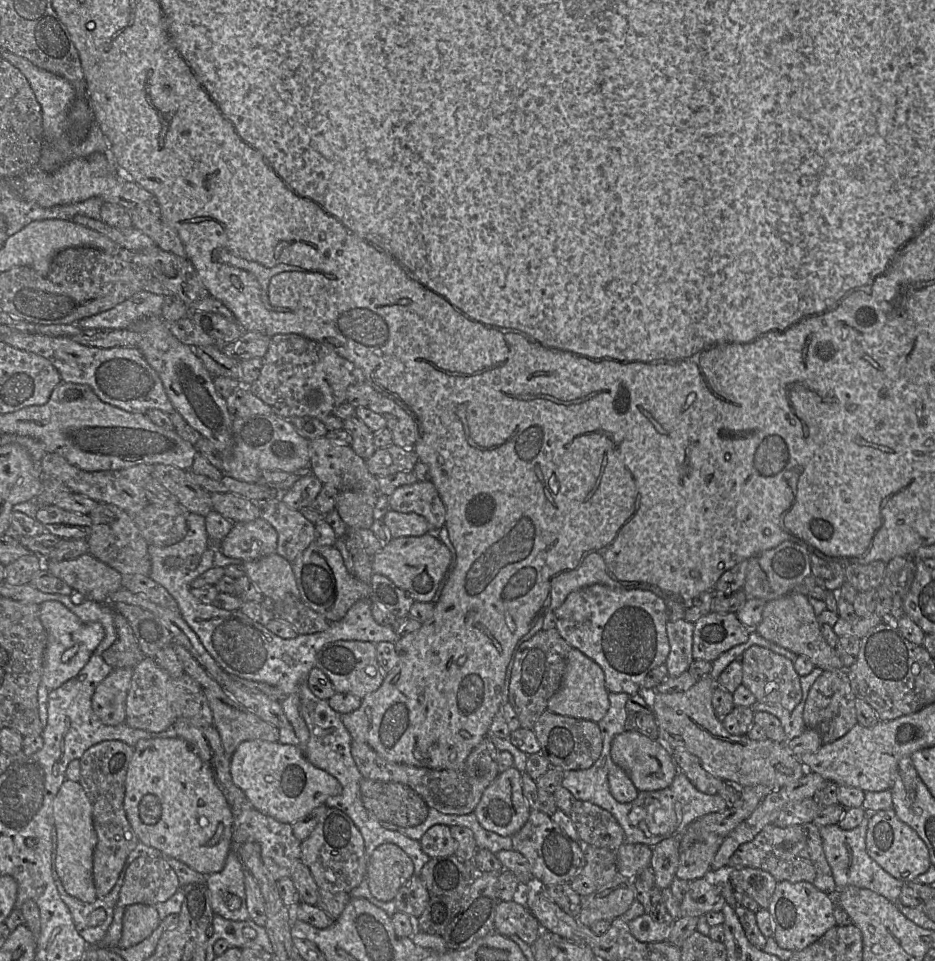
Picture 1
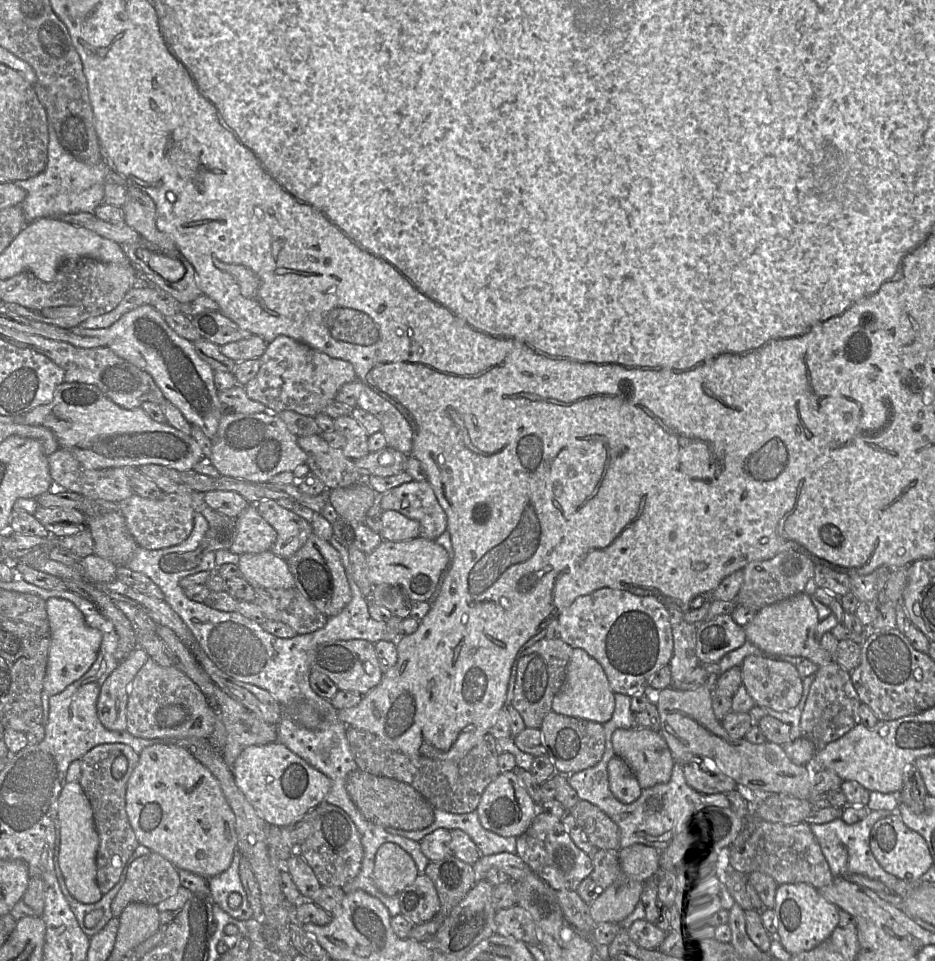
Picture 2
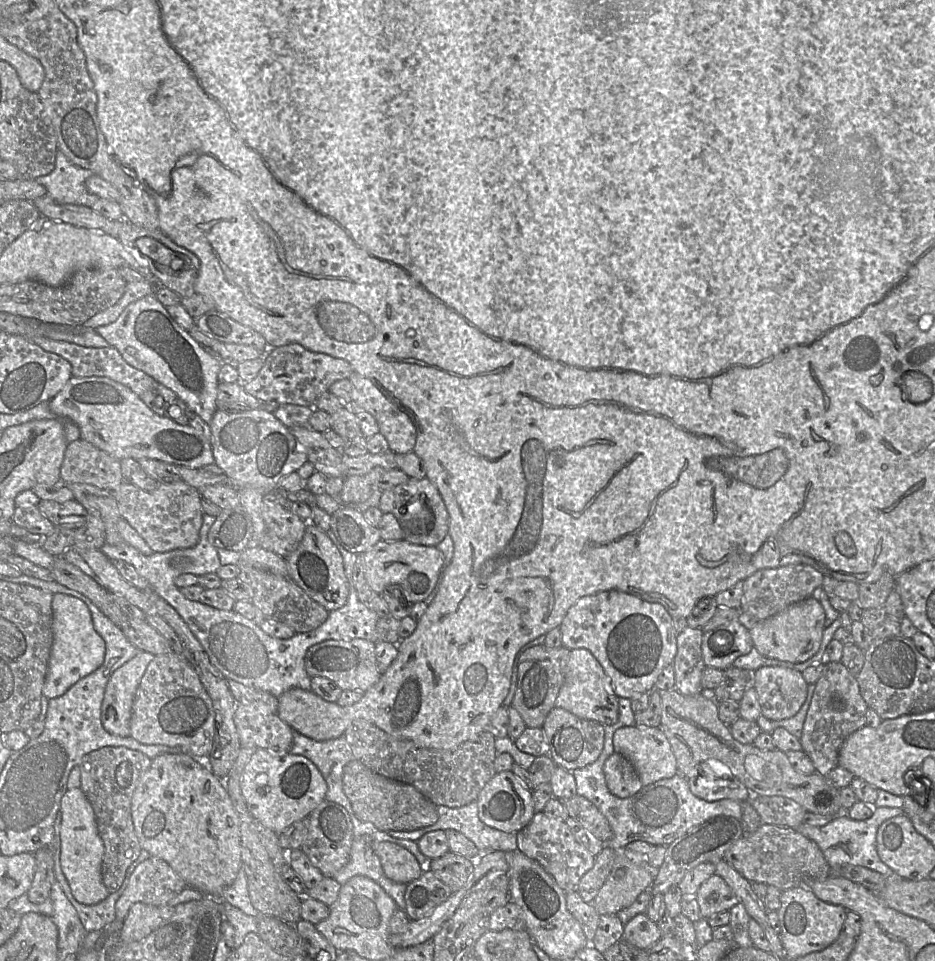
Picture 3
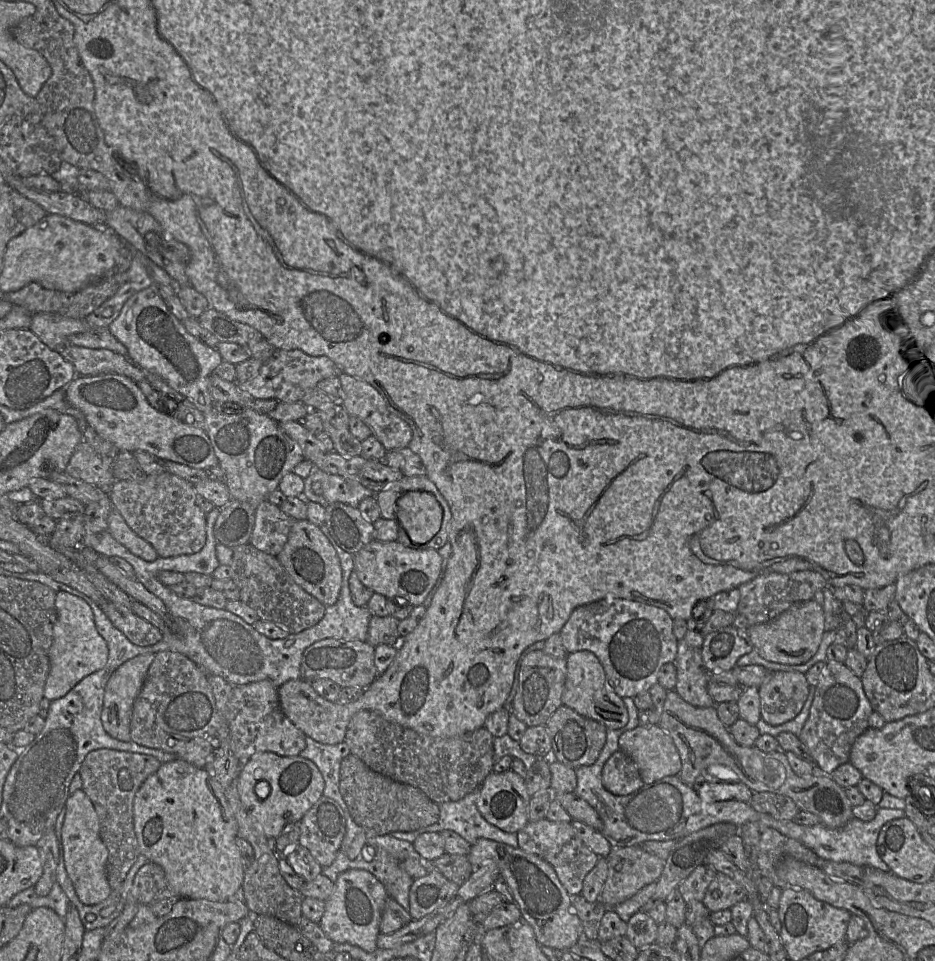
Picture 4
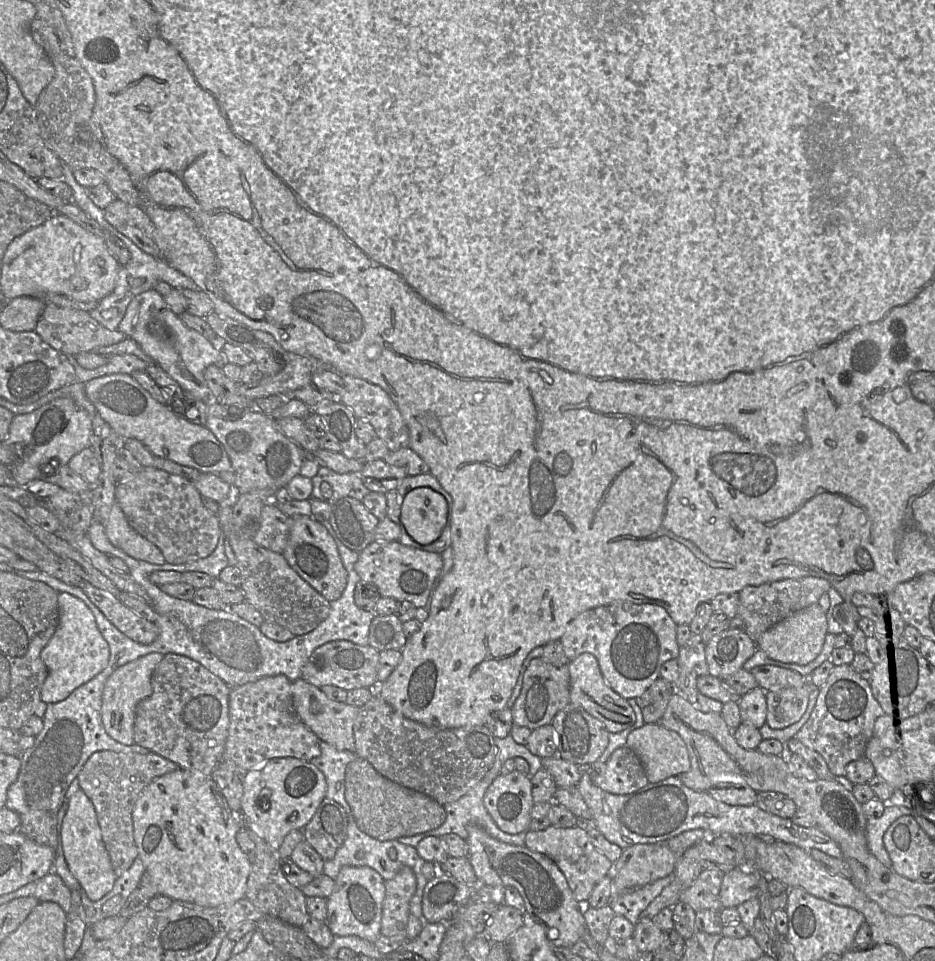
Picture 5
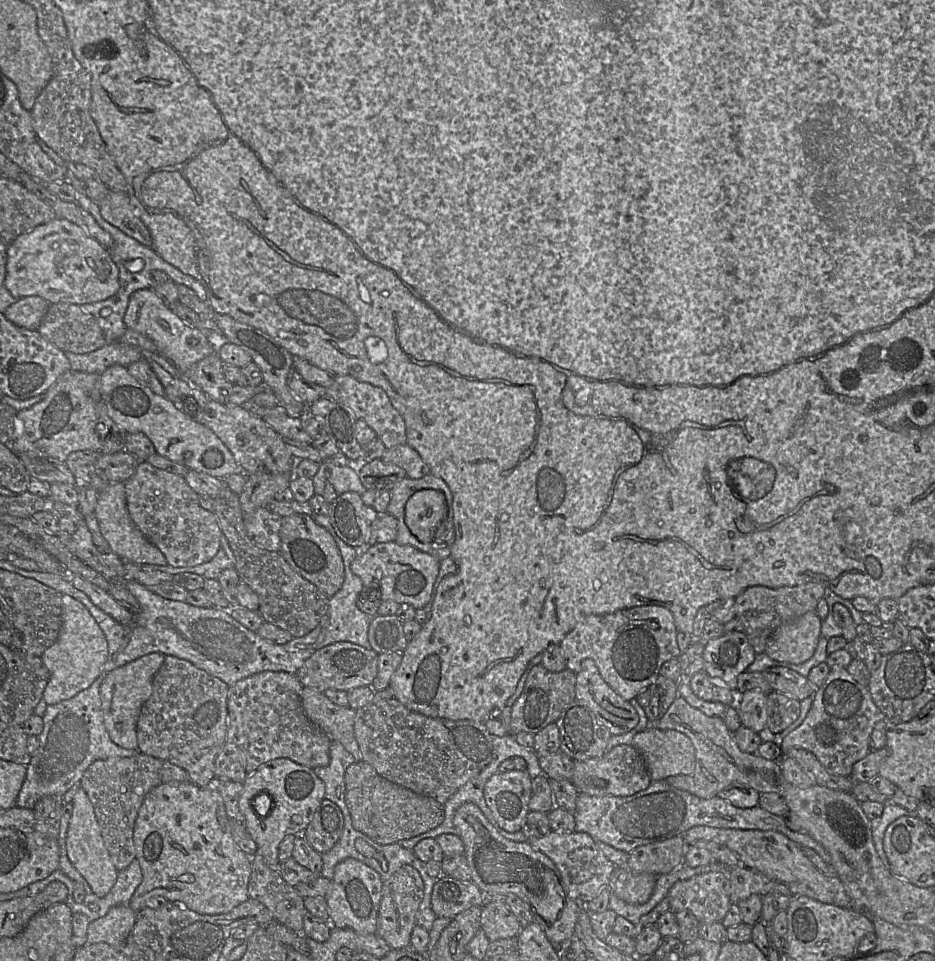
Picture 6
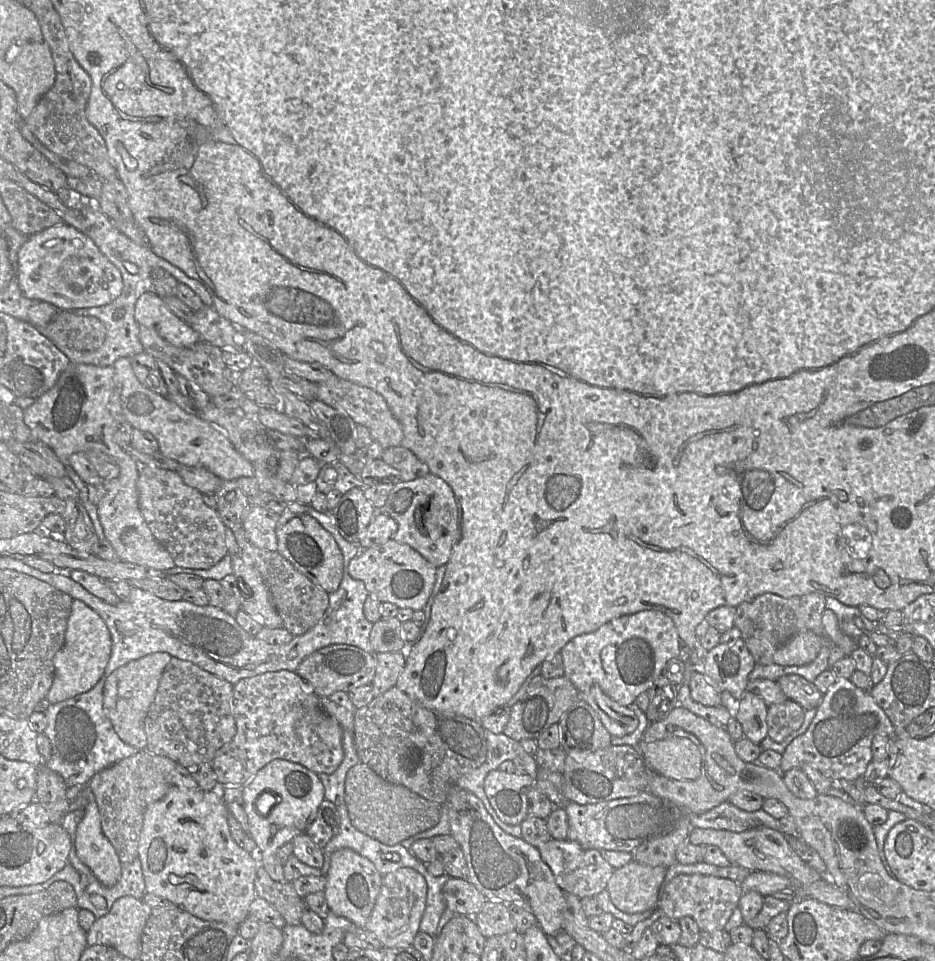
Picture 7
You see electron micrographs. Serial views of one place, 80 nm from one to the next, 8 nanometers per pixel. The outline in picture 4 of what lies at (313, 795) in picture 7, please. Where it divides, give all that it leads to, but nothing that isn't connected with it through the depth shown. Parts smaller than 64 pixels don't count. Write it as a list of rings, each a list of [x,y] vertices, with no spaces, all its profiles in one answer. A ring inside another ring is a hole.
[[[273,752],[255,753],[243,766],[238,790],[247,813],[274,841],[289,824],[300,822],[323,796],[324,778],[318,767],[301,756],[280,756]]]

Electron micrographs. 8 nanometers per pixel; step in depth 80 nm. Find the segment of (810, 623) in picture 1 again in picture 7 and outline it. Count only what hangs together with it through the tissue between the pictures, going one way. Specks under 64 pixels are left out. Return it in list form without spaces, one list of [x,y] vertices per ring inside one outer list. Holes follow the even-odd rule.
[[[802,631],[789,638],[774,654],[773,664],[801,666],[812,662],[825,639],[812,631]]]

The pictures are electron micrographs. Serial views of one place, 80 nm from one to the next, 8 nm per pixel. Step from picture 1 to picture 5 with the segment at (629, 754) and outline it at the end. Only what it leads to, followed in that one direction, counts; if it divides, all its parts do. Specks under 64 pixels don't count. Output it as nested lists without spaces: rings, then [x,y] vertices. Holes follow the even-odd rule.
[[[644,724],[631,731],[626,746],[640,758],[649,783],[690,772],[691,761],[683,739],[660,724]]]

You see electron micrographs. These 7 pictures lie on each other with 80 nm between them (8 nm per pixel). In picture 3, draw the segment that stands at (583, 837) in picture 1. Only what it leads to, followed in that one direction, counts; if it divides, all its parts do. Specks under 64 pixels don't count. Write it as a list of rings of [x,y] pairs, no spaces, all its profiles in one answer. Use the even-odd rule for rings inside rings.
[[[575,795],[561,799],[568,815],[579,822],[597,839],[607,843],[612,837],[612,829],[606,817],[599,809],[583,796]]]

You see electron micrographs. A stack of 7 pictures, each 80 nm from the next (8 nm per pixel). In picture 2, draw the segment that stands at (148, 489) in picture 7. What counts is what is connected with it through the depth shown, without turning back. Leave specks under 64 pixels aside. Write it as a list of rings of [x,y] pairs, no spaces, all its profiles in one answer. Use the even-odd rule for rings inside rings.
[[[166,493],[163,499],[147,499],[133,494],[118,503],[126,526],[141,548],[158,550],[185,541],[194,525],[194,501],[191,494]]]

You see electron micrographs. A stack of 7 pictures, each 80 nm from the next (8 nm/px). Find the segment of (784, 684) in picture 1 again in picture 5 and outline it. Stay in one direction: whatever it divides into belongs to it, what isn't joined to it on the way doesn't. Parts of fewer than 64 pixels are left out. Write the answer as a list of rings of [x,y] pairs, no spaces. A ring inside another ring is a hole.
[[[808,677],[808,684],[801,688],[766,691],[766,724],[772,729],[783,729],[799,721],[807,708],[810,692],[816,688]]]

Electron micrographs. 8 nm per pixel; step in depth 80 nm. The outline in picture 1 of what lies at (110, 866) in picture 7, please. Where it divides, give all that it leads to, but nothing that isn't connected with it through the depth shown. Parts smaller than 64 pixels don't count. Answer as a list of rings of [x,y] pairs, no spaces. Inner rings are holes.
[[[65,780],[53,801],[53,818],[57,835],[56,871],[66,892],[92,903],[98,899],[93,879],[93,855],[98,836],[93,825],[92,805],[79,782]]]

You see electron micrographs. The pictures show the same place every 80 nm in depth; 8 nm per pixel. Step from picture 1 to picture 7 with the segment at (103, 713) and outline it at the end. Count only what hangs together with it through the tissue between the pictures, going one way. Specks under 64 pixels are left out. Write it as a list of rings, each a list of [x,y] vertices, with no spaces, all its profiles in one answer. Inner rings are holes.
[[[155,652],[115,669],[107,678],[103,689],[103,707],[120,739],[139,750],[146,750],[145,719],[152,704],[162,673],[172,656]]]

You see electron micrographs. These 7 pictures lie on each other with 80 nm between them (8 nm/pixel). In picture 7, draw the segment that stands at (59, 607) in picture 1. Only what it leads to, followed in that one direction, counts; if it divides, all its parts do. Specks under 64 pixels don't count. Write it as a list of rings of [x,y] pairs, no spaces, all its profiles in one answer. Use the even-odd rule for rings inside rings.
[[[73,599],[65,643],[53,659],[55,675],[46,697],[49,703],[59,703],[93,688],[104,673],[111,650],[110,632],[103,619],[84,602]]]

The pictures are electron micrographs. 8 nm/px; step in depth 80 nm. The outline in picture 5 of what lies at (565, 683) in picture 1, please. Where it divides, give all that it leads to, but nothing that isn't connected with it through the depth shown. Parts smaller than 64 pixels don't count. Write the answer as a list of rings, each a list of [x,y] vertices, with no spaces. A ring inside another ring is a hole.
[[[582,653],[568,662],[570,675],[570,701],[578,704],[600,720],[610,733],[621,732],[635,723],[635,713],[627,699],[615,692],[605,681],[597,658],[591,653]]]

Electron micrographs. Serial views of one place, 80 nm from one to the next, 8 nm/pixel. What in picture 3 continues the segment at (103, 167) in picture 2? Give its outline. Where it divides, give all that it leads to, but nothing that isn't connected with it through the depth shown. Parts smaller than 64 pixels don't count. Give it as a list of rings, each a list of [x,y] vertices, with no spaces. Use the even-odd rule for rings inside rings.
[[[58,149],[55,168],[35,181],[46,189],[46,195],[59,204],[72,204],[91,207],[98,196],[90,193],[85,185],[94,172],[71,163]]]

